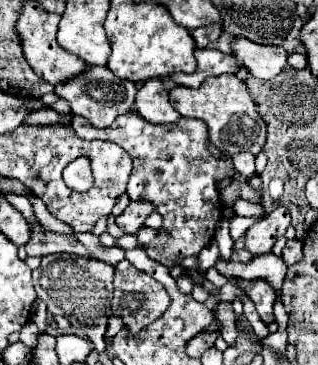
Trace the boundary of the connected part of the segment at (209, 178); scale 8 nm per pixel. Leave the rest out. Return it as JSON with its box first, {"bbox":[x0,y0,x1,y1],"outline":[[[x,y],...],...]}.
{"bbox":[71,112,233,266],"outline":[[[127,112],[127,114],[121,114],[115,120],[115,124],[111,124],[109,128],[95,128],[83,116],[73,116],[71,128],[75,130],[75,134],[79,138],[85,138],[85,140],[115,142],[131,156],[133,174],[129,176],[129,184],[127,184],[129,198],[151,202],[163,218],[163,226],[157,230],[157,238],[145,246],[145,252],[151,260],[155,260],[163,266],[173,266],[185,256],[197,256],[201,252],[201,248],[205,248],[211,242],[215,228],[221,220],[221,210],[223,210],[223,204],[221,204],[219,192],[217,192],[217,182],[221,182],[223,178],[231,178],[233,162],[231,162],[231,158],[219,160],[219,158],[211,156],[211,152],[207,148],[207,144],[209,144],[207,126],[203,122],[191,120],[191,118],[181,118],[179,122],[171,124],[171,126],[157,126],[157,124],[143,120],[137,112]]]}

